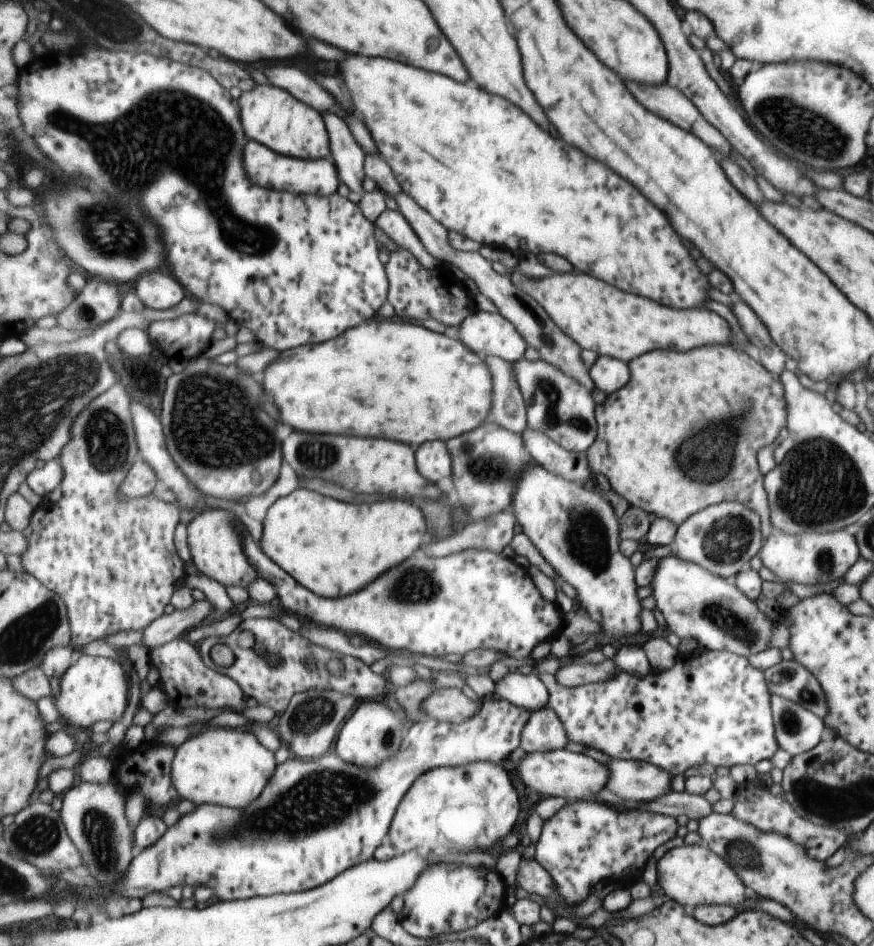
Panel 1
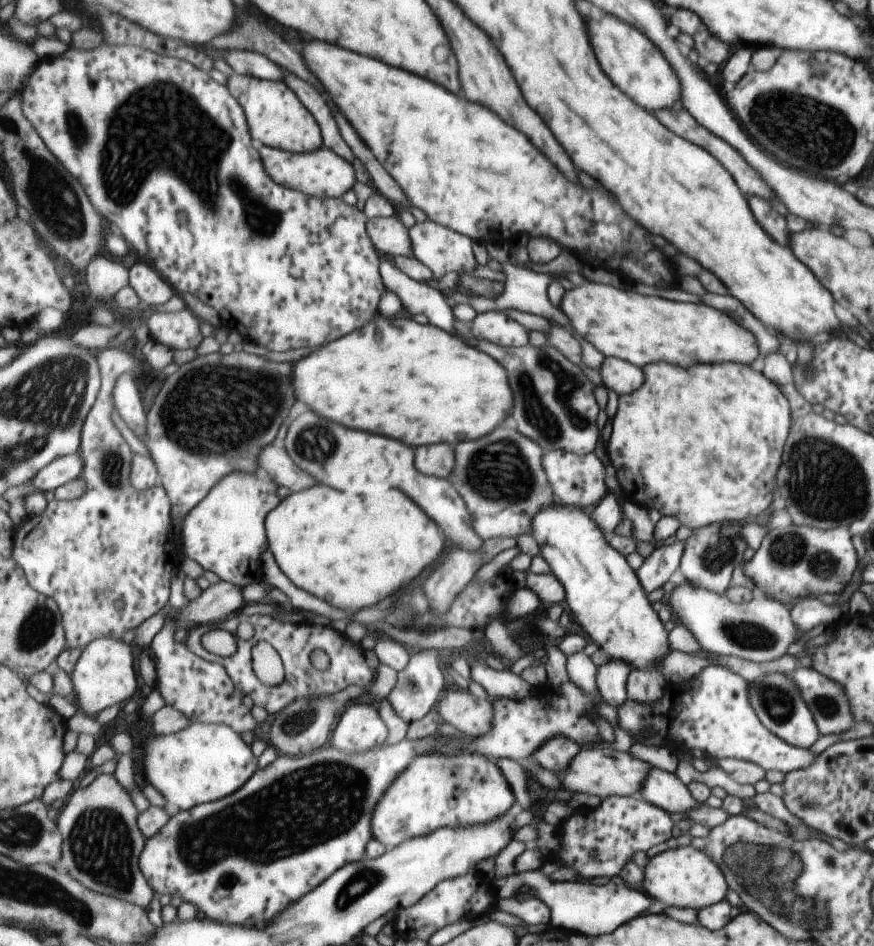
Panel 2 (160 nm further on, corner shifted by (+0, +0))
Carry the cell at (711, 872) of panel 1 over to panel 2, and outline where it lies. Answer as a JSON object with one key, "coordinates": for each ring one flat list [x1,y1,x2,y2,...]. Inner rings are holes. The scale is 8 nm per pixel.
{"coordinates":[[690,844,657,853,641,869,643,877,637,888,655,901,663,902,665,906,693,908,698,911,723,900,727,892,725,876,719,866]]}

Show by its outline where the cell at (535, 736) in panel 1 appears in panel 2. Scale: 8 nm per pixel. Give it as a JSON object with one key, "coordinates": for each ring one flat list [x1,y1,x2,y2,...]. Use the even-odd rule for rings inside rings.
{"coordinates":[[553,737,547,741,533,756,541,767,555,773,565,771,582,748,579,743,565,737]]}

